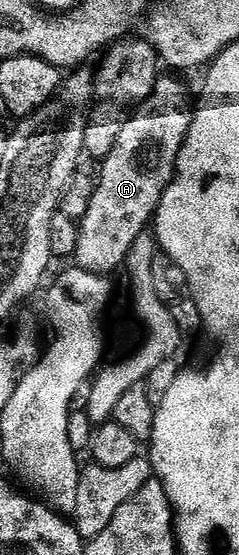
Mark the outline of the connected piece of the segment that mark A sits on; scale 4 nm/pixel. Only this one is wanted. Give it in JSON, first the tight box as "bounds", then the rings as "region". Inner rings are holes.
{"bounds":[76,75,194,275],"region":[[[161,75],[153,94],[136,106],[133,118],[130,116],[122,124],[111,155],[100,162],[101,178],[96,178],[91,207],[87,207],[87,215],[79,222],[76,268],[113,275],[124,266],[135,239],[150,228],[159,203],[165,200],[165,192],[173,184],[179,151],[193,122],[194,108],[194,102],[189,102],[188,87],[173,77]]]}

